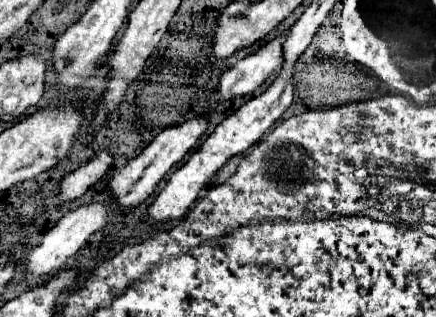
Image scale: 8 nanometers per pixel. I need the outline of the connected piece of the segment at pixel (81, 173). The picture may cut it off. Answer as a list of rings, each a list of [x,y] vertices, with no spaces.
[[[98,152],[86,166],[80,166],[72,174],[66,174],[58,188],[58,200],[60,202],[72,202],[80,198],[92,184],[102,180],[102,176],[112,168],[112,154],[110,152]]]

